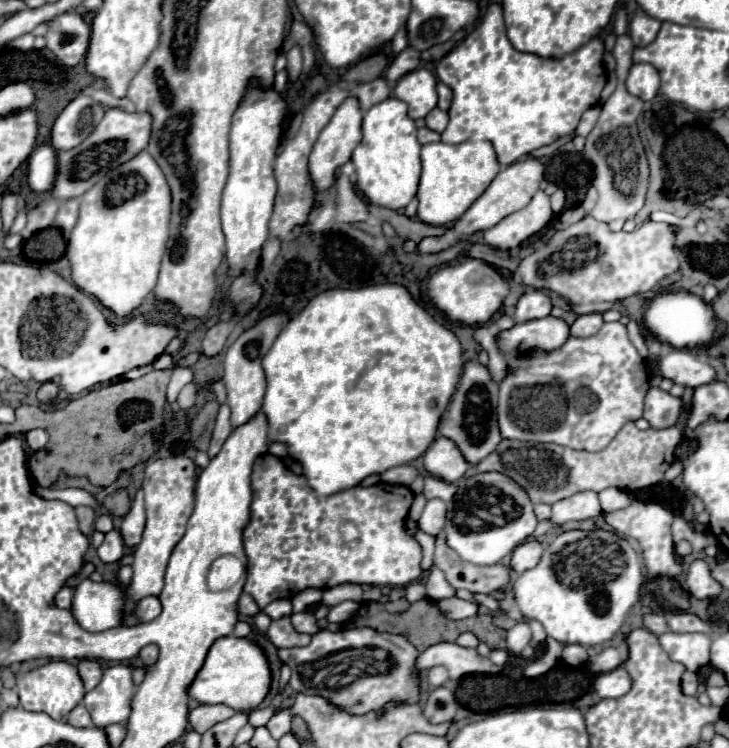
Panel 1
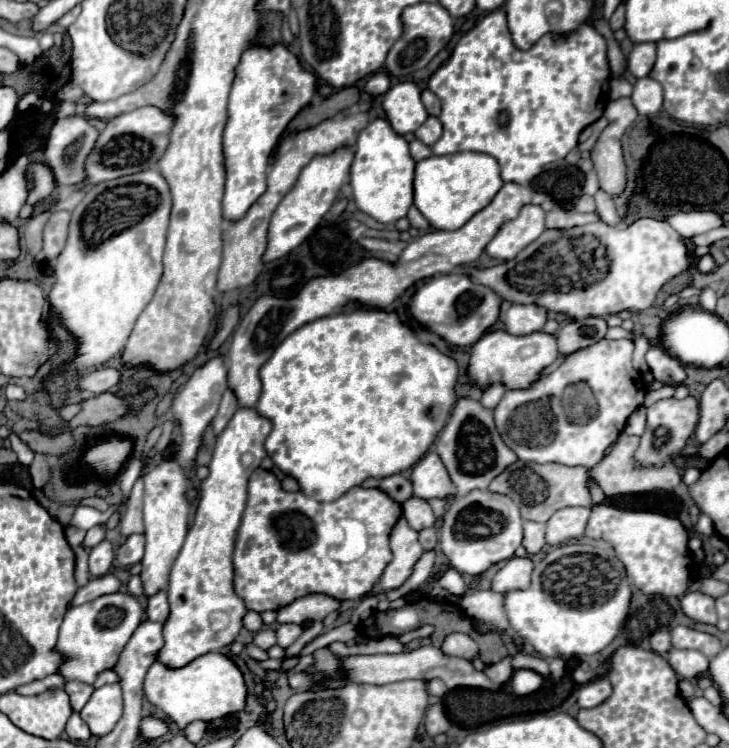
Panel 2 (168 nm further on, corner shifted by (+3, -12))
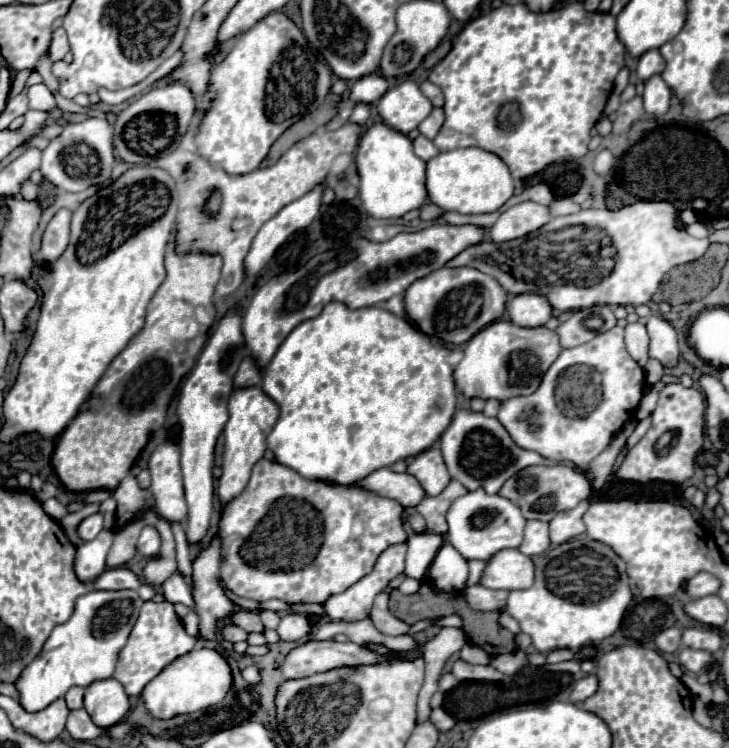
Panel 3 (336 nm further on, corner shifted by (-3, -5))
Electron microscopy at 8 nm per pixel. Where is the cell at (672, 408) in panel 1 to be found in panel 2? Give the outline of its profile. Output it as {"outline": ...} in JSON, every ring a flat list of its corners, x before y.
{"outline":[[687,396,683,400,667,398,659,400,653,406,647,408,647,428,641,436,641,444,635,452,635,462,641,466,661,466,665,460,671,460,677,456,685,446,689,436,695,432,699,420,699,400,693,396]]}

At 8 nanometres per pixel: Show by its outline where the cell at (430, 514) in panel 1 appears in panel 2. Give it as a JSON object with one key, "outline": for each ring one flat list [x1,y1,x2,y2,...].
{"outline":[[411,496,411,498,407,498,407,500,401,504,401,508,403,508,403,518,407,520,407,524,409,524,413,530,433,528,433,526,437,524,429,502,423,500,423,498]]}

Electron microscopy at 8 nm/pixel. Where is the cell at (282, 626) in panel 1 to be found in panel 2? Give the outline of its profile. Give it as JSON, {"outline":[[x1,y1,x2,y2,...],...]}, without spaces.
{"outline":[[261,630,261,632,257,632,255,634,255,638,253,638,253,644,257,644,259,648,263,648,263,650,267,650,267,648,271,648,273,644,277,644,277,638,275,638,275,632,273,630]]}

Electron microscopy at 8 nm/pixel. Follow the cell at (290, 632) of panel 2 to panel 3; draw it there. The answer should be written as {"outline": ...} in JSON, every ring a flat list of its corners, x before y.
{"outline":[[289,613,289,615,281,617,281,623,277,627,277,633,281,635,283,641,299,641,299,639,307,637,309,631,311,631,311,625,309,625,307,617,301,613]]}

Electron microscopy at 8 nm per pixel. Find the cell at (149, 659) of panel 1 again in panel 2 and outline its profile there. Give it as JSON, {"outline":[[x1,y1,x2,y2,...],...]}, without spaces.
{"outline":[[209,652,185,664,185,668,165,668,165,664,155,662,145,676,145,696,147,700,163,710,179,730,195,720,215,720,245,708,245,680,241,670,223,654]]}

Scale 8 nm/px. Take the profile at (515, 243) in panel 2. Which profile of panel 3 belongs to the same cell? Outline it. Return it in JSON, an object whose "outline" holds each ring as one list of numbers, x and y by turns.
{"outline":[[523,201,501,213,497,223,489,229,489,237,495,243,505,243,511,239,525,237,527,233,537,231,549,221,551,221,549,207,533,201]]}

